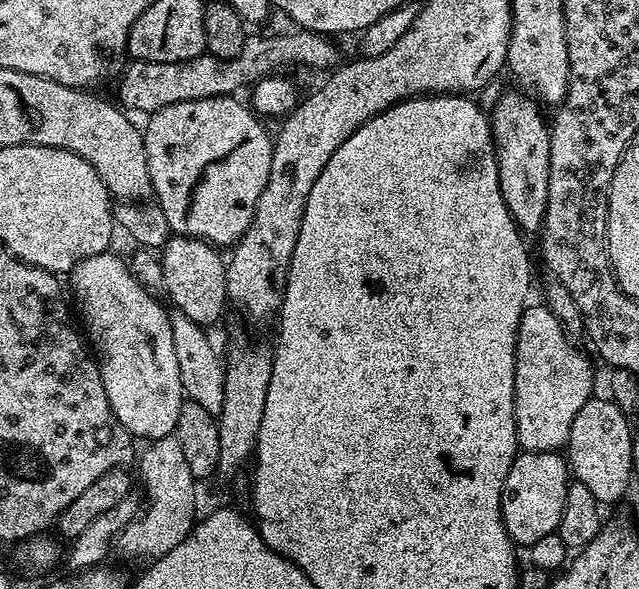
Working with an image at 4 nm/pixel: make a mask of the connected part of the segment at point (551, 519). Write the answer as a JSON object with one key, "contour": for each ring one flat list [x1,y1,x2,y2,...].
{"contour":[[526,450,517,453,506,476,500,501,504,527,517,547,527,548,537,540,542,540,542,536,550,536,559,531,562,508,566,508,569,481,570,467,563,453,554,450]]}

